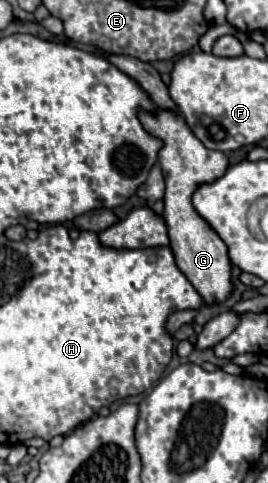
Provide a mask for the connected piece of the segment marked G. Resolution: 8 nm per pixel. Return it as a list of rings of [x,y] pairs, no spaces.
[[[156,107],[156,111],[138,111],[138,119],[150,135],[164,143],[158,151],[158,163],[166,181],[162,217],[168,227],[170,249],[176,257],[176,265],[206,303],[224,301],[232,291],[232,263],[228,259],[228,249],[226,243],[210,229],[210,225],[194,211],[192,193],[200,183],[210,183],[222,177],[228,169],[228,157],[222,151],[206,149],[190,131],[184,117],[174,109]]]

